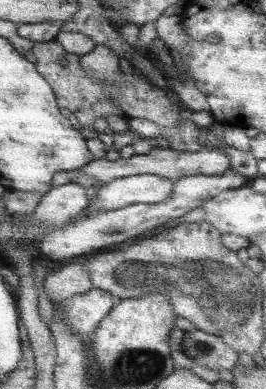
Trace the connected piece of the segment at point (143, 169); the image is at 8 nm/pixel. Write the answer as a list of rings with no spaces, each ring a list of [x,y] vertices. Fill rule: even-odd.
[[[205,146],[202,150],[196,152],[174,151],[172,148],[160,149],[154,147],[149,153],[135,154],[130,159],[118,159],[117,161],[107,161],[105,158],[96,159],[82,166],[70,174],[70,181],[76,176],[88,176],[97,179],[103,184],[119,177],[130,177],[131,175],[159,175],[173,182],[183,177],[192,177],[194,175],[222,175],[232,169],[229,158],[216,147]]]

